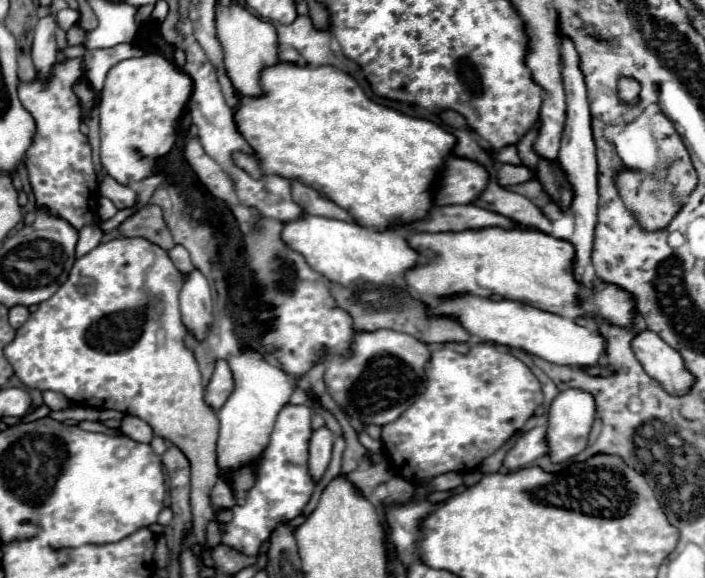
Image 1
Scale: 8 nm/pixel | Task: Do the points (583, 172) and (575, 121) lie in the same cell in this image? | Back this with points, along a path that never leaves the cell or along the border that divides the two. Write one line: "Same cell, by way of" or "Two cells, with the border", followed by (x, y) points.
Same cell, by way of (580, 171)

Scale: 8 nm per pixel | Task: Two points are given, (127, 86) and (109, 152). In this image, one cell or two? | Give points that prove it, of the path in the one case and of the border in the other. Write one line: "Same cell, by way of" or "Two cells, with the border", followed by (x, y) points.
Same cell, by way of (122, 119)

